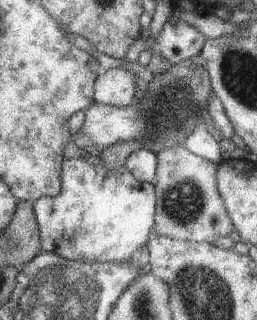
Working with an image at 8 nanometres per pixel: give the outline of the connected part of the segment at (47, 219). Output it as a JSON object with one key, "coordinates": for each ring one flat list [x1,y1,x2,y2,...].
{"coordinates":[[83,157,64,160,58,195,33,201,41,233,41,251,56,252,68,260,134,260,154,234,156,204,155,184,141,182,125,166,110,169,89,164]]}

